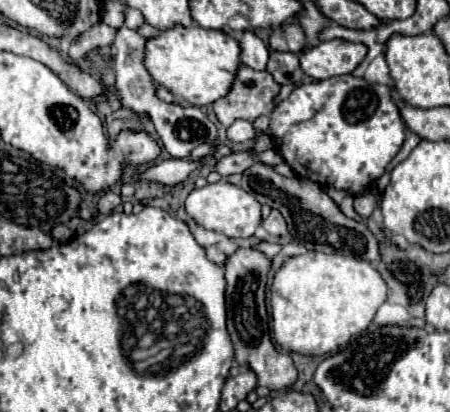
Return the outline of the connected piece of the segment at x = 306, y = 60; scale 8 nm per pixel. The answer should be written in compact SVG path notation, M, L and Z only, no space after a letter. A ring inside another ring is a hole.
M347 40L319 42L317 46L301 54L301 68L307 76L325 80L331 76L351 74L367 54L365 44L353 44Z

